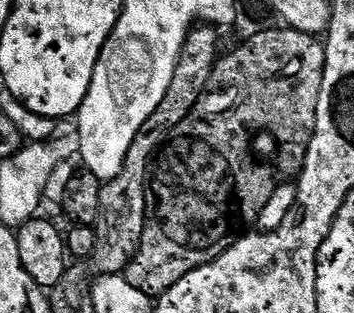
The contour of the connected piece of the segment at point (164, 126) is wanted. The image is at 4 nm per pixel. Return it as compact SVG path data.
M210 25L195 26L190 32L190 36L184 41L184 49L180 49L180 61L176 65L176 73L172 73L172 85L168 85L164 101L156 105L156 113L152 113L152 117L144 121L140 133L136 133L136 141L132 141L132 149L128 149L124 169L114 179L107 179L102 184L100 217L96 224L98 248L95 249L92 260L92 266L98 270L99 276L125 272L126 266L140 249L146 224L146 185L152 160L159 148L170 138L170 132L176 129L176 125L180 125L180 121L190 116L196 101L200 101L206 91L214 64L220 58L217 33L219 34Z

